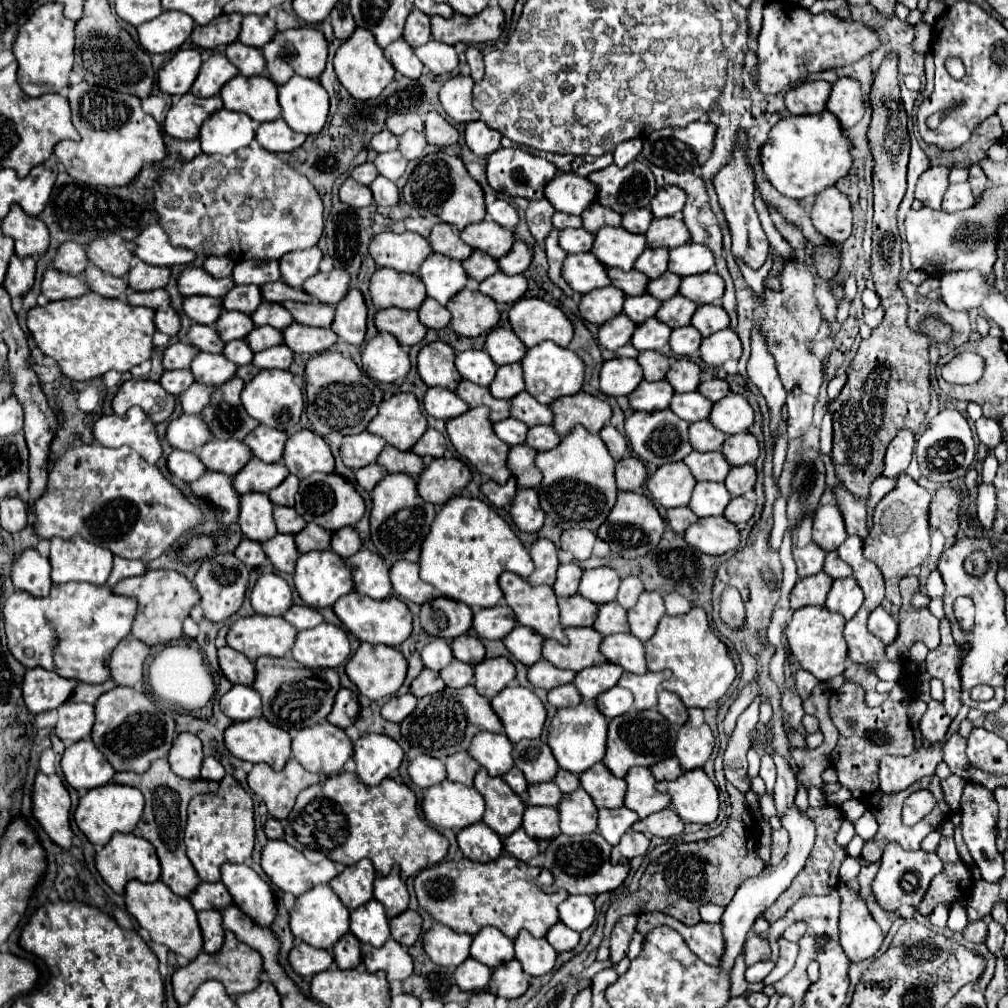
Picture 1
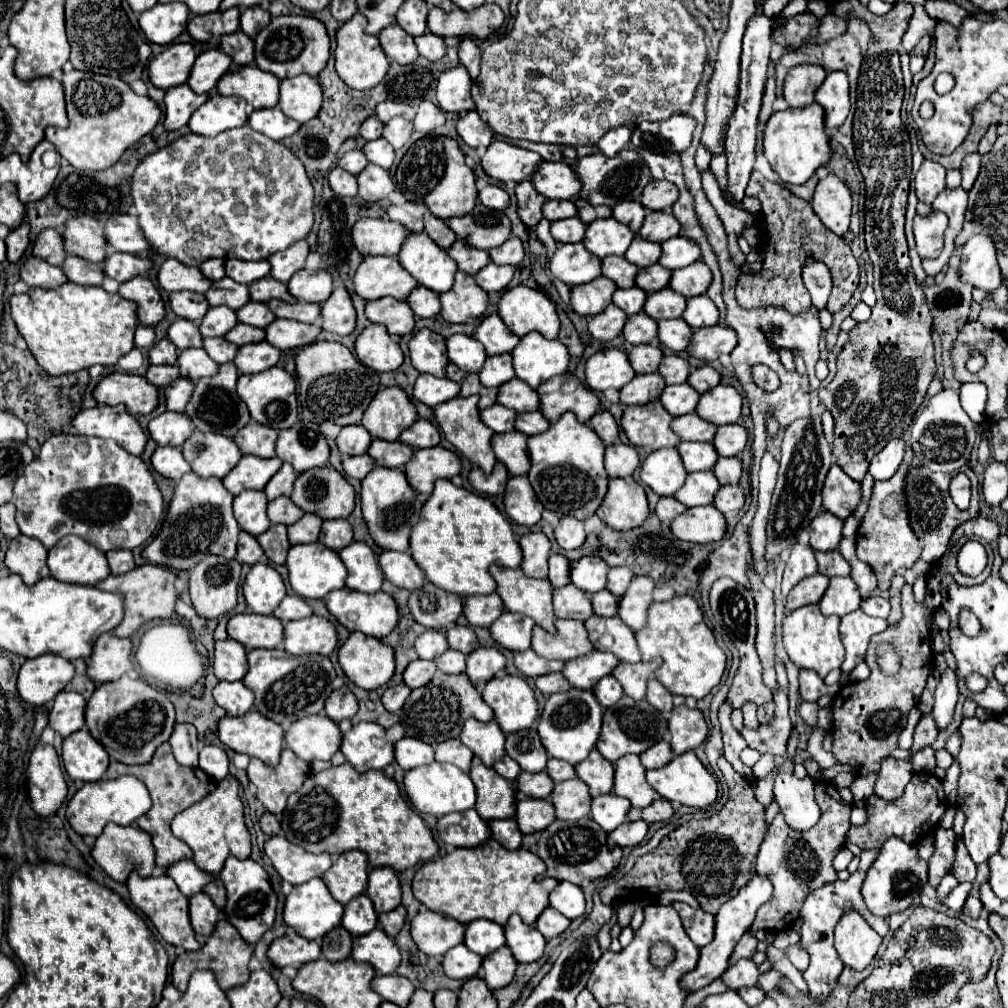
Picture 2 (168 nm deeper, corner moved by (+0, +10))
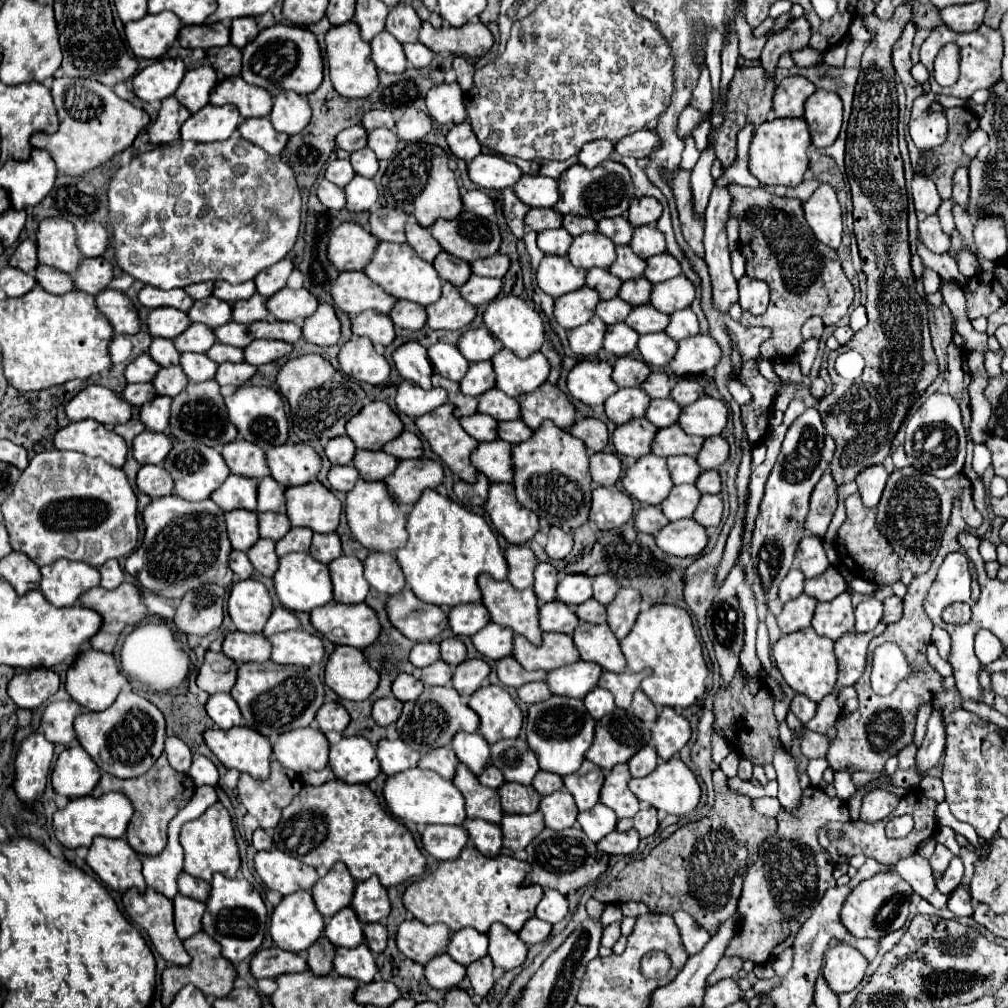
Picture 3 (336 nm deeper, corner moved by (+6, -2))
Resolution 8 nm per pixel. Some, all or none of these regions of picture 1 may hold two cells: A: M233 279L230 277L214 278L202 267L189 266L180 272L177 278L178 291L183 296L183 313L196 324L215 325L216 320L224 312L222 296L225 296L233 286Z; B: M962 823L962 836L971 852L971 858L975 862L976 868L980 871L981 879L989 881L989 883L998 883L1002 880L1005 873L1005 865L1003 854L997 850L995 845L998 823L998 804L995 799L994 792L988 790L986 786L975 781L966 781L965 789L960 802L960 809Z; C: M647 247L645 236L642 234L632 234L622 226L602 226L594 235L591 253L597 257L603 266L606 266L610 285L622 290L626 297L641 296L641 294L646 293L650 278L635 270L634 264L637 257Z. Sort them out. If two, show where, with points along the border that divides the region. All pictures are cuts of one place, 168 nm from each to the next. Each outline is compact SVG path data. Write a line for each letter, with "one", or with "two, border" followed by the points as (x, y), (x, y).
A: two, border (184, 297), (197, 294), (221, 298)
B: one
C: two, border (607, 268), (615, 266), (623, 270), (633, 269)

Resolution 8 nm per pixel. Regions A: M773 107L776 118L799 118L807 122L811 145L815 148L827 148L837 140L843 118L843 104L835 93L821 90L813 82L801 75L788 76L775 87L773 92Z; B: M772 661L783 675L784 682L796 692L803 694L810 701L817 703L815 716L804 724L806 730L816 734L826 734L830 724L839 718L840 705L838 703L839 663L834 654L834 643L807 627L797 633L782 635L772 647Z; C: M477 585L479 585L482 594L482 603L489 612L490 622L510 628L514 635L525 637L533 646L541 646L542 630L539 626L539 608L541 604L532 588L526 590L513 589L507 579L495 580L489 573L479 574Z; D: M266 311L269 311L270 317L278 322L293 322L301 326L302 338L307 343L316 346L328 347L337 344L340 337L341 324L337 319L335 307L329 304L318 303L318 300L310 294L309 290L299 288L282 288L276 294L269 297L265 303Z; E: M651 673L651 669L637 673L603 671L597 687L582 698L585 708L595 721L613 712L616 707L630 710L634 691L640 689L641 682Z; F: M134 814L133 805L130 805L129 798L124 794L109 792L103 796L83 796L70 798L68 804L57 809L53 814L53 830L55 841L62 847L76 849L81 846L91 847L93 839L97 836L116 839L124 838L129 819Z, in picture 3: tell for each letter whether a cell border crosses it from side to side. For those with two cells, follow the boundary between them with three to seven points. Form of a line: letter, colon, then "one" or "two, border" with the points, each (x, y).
A: two, border (817, 88), (804, 101), (802, 117)
B: two, border (836, 683), (827, 693), (817, 703)
C: one
D: two, border (318, 303), (313, 312), (301, 325)
E: two, border (597, 687), (600, 686), (606, 689), (612, 695), (616, 706)
F: one

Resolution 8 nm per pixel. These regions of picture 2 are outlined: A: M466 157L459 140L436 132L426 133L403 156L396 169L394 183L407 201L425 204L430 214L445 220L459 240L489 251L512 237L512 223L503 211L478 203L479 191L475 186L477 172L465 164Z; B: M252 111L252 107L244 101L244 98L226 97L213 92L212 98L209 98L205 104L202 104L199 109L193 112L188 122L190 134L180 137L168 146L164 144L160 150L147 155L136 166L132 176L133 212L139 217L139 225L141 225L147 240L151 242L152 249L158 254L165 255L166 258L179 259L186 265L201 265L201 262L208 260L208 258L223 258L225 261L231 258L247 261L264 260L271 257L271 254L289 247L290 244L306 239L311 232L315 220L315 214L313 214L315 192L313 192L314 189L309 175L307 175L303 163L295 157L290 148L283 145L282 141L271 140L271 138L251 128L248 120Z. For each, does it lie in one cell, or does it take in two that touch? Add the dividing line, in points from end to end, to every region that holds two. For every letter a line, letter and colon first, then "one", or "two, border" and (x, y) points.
A: two, border (478, 203), (465, 215), (451, 217), (446, 221)
B: two, border (248, 123), (238, 128), (225, 129), (212, 136), (191, 133)

